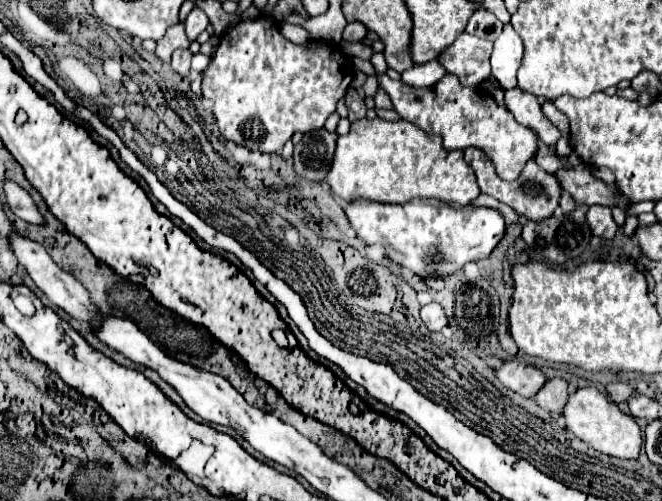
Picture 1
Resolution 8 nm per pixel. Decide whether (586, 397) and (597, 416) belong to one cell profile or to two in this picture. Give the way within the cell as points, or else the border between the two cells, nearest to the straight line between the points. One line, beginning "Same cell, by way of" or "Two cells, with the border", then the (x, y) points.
Same cell, by way of (596, 405)

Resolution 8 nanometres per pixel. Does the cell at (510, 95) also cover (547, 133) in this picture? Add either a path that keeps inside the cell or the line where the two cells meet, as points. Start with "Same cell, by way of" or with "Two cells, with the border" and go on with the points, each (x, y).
Same cell, by way of (545, 133)

